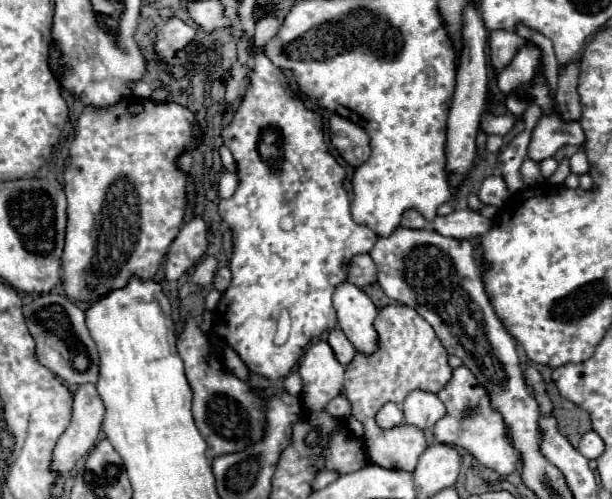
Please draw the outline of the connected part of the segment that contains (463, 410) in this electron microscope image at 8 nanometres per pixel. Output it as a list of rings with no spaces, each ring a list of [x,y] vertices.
[[[467,367],[453,369],[451,381],[437,393],[437,397],[447,407],[445,417],[439,419],[433,427],[433,435],[435,435],[437,443],[463,447],[481,465],[485,465],[501,475],[509,475],[515,471],[519,451],[511,445],[511,441],[507,437],[507,427],[505,427],[503,415],[491,407],[489,393],[485,391],[485,387],[477,381],[477,377]]]

